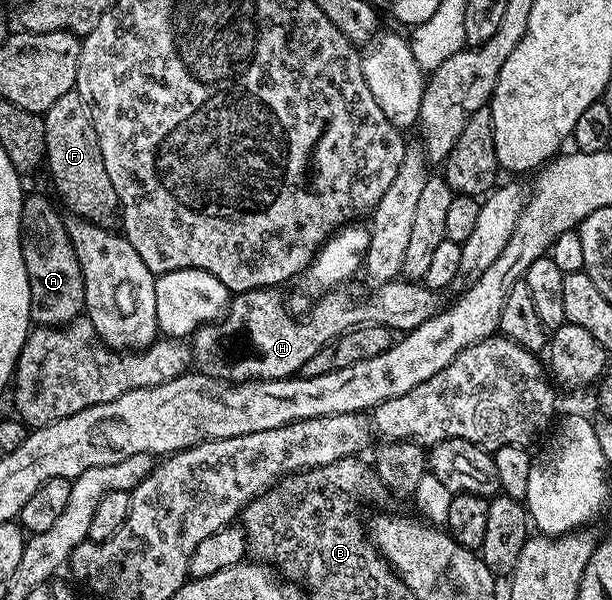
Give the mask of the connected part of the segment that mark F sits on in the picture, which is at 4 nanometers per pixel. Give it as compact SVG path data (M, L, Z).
M76 90L63 94L55 106L43 113L45 124L44 159L48 162L53 180L61 196L74 215L102 226L119 212L119 201L111 178L107 178L107 166L103 166L103 154L99 150L99 138L93 129L93 120L85 100Z

